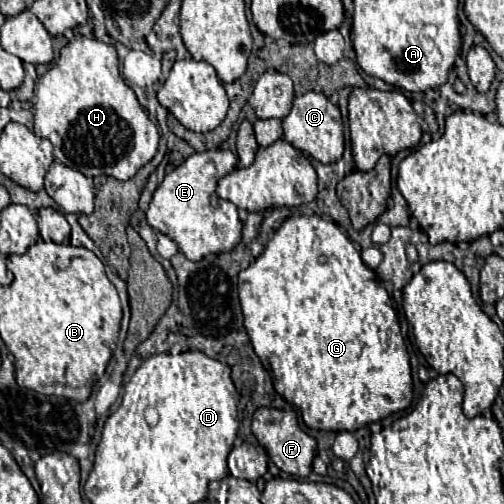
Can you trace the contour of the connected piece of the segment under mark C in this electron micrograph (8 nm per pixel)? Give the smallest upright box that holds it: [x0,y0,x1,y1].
[282,92,344,164]

